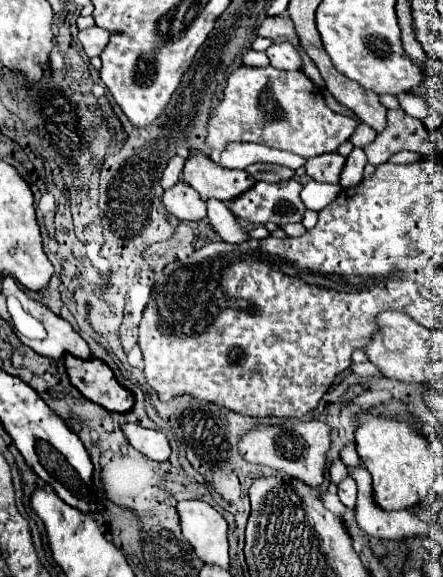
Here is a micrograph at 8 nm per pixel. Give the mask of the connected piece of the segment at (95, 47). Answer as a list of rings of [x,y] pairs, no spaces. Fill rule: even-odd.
[[[98,26],[78,32],[78,40],[82,42],[82,48],[88,54],[88,58],[100,56],[108,44],[108,38],[110,38],[110,32],[106,32],[104,28],[98,28]]]

